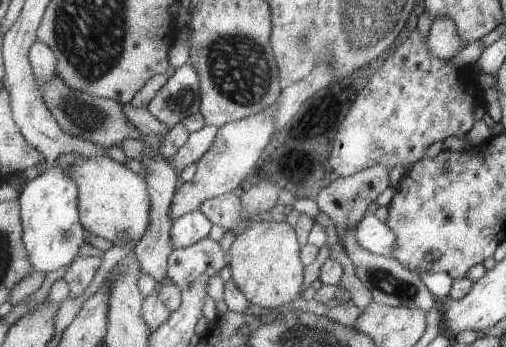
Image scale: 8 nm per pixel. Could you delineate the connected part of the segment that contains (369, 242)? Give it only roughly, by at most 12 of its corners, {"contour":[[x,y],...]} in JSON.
{"contour":[[376,214],[359,223],[365,250],[393,257],[397,234]]}

